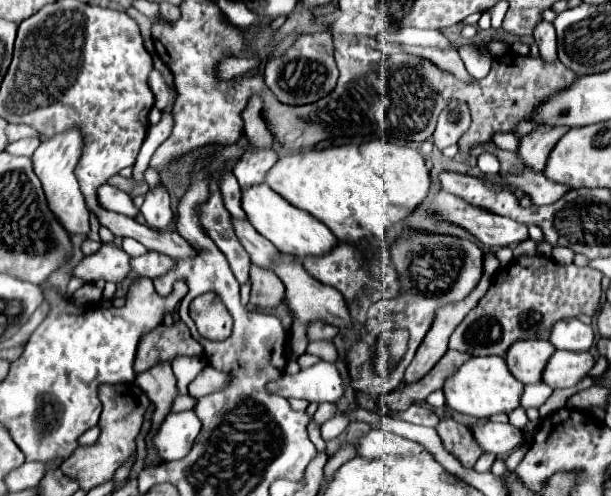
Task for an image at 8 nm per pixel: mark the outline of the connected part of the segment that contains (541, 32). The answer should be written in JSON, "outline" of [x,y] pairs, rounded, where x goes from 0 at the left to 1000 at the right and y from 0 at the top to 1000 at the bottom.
{"outline":[[[885,42],[876,58],[876,83],[882,91],[882,111],[889,123],[912,123],[912,75],[902,46]]]}

